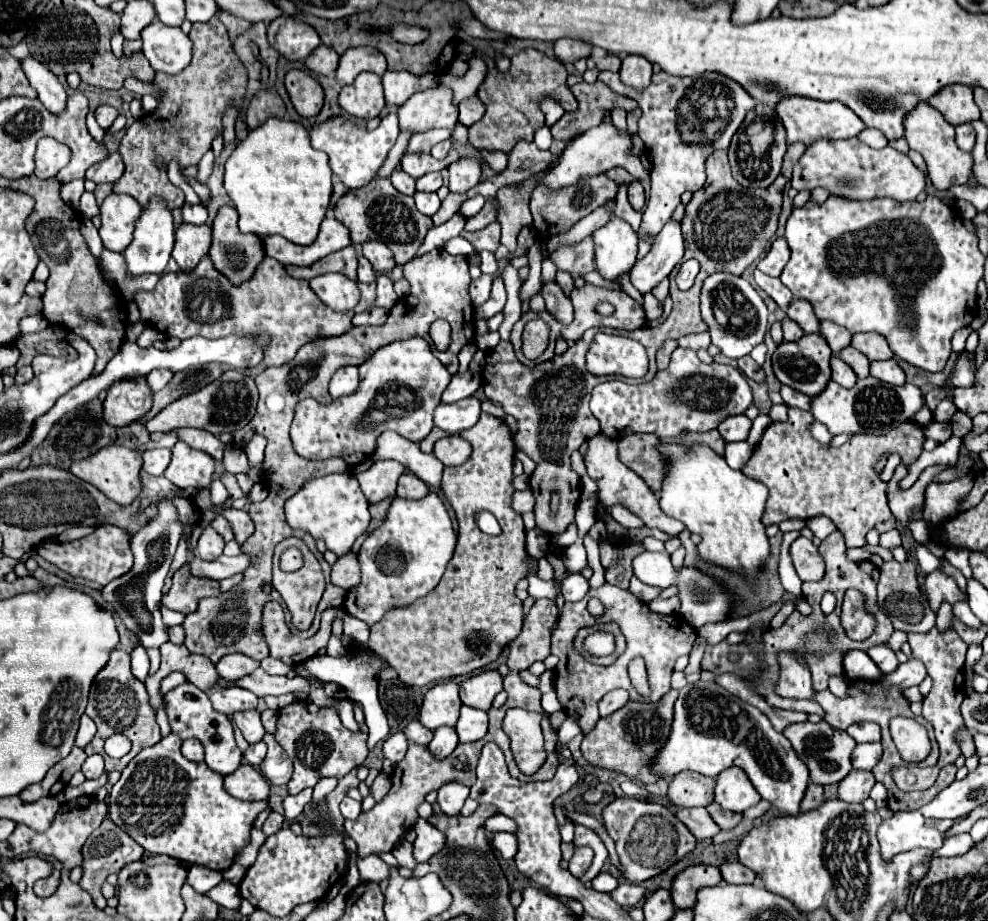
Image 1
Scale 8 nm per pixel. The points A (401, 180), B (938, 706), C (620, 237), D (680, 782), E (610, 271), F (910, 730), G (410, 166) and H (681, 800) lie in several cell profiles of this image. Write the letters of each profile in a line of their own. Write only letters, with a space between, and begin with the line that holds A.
A
B
C E
D H
F
G

